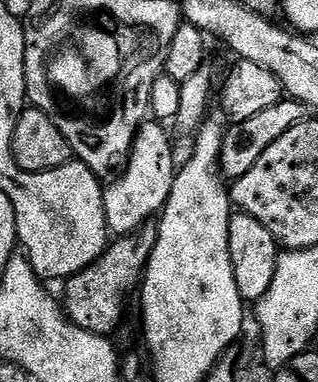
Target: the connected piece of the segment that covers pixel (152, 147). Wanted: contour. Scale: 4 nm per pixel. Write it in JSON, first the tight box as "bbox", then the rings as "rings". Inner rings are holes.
{"bbox":[104,123,176,235],"rings":[[[158,123],[142,126],[134,140],[130,162],[125,170],[113,178],[104,189],[104,215],[106,228],[111,234],[125,235],[136,232],[142,225],[153,222],[168,203],[176,172],[174,165],[174,145],[170,137]]]}

